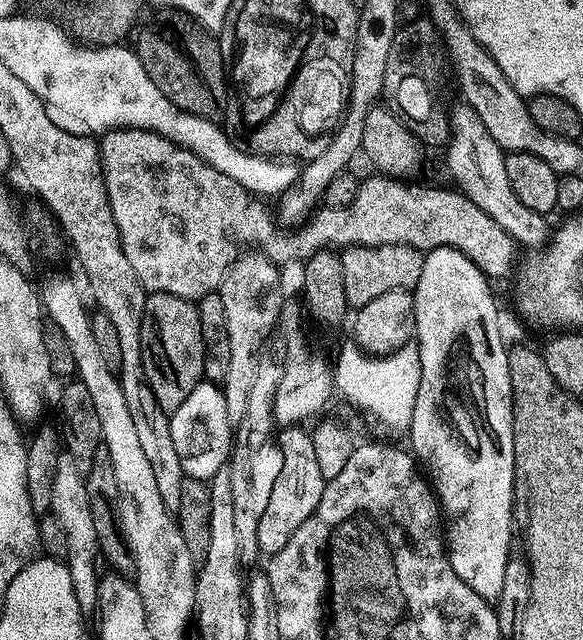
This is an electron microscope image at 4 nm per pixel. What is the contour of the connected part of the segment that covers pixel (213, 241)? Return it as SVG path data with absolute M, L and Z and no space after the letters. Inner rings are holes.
M114 128L111 132L105 132L99 137L98 147L100 149L100 164L104 168L104 185L108 191L108 205L114 214L114 222L118 226L120 245L126 254L126 259L130 261L130 266L134 266L136 277L140 279L140 286L149 293L178 294L187 300L199 301L200 297L219 289L220 283L224 281L224 275L232 267L234 259L232 239L235 236L240 240L257 240L264 248L279 242L280 236L276 233L277 221L274 219L273 213L271 216L260 205L263 203L257 197L248 193L242 186L238 186L238 182L234 182L234 178L226 178L226 174L222 174L222 170L214 170L214 166L202 162L202 158L198 158L190 150L180 148L166 138L162 138L157 132L142 130L141 128Z

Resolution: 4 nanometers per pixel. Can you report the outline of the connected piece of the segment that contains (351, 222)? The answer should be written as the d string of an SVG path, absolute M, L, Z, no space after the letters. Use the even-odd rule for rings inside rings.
M372 174L369 180L361 179L360 192L354 198L354 202L350 202L350 206L345 208L324 206L312 213L307 223L297 231L301 232L289 238L289 254L307 258L320 248L337 246L336 244L340 244L339 246L405 244L425 254L433 252L435 248L456 248L462 250L489 279L502 278L509 272L516 242L494 218L490 218L484 210L479 209L463 192L451 187L448 187L449 189L407 187L402 183L404 182L399 179L383 174Z

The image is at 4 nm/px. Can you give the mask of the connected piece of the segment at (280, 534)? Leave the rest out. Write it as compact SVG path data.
M284 426L279 429L280 440L278 447L282 452L282 470L278 473L278 478L274 481L273 489L270 493L270 502L267 503L266 510L263 511L262 518L258 523L258 546L265 557L271 558L294 534L298 528L315 510L322 494L326 481L322 478L322 470L318 470L318 461L314 458L314 442L307 431L303 432L300 426Z

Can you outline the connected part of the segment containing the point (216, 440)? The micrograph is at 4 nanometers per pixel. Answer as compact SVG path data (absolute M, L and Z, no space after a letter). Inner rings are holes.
M201 382L190 390L190 398L178 406L178 410L171 413L172 437L174 438L174 450L178 450L178 458L184 467L185 476L193 476L196 480L205 482L211 481L212 477L218 475L221 470L229 463L232 451L232 428L233 420L228 417L226 410L226 398L223 391L217 385Z

